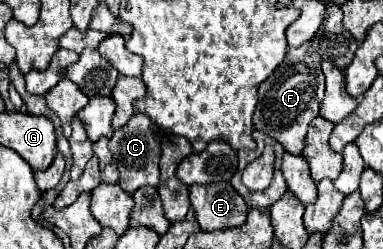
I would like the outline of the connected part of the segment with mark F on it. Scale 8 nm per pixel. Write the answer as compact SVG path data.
M310 42L300 48L290 48L284 62L258 88L254 126L278 140L286 152L296 156L302 154L308 124L318 116L318 108L324 98L324 74L320 70L320 62L322 58Z

